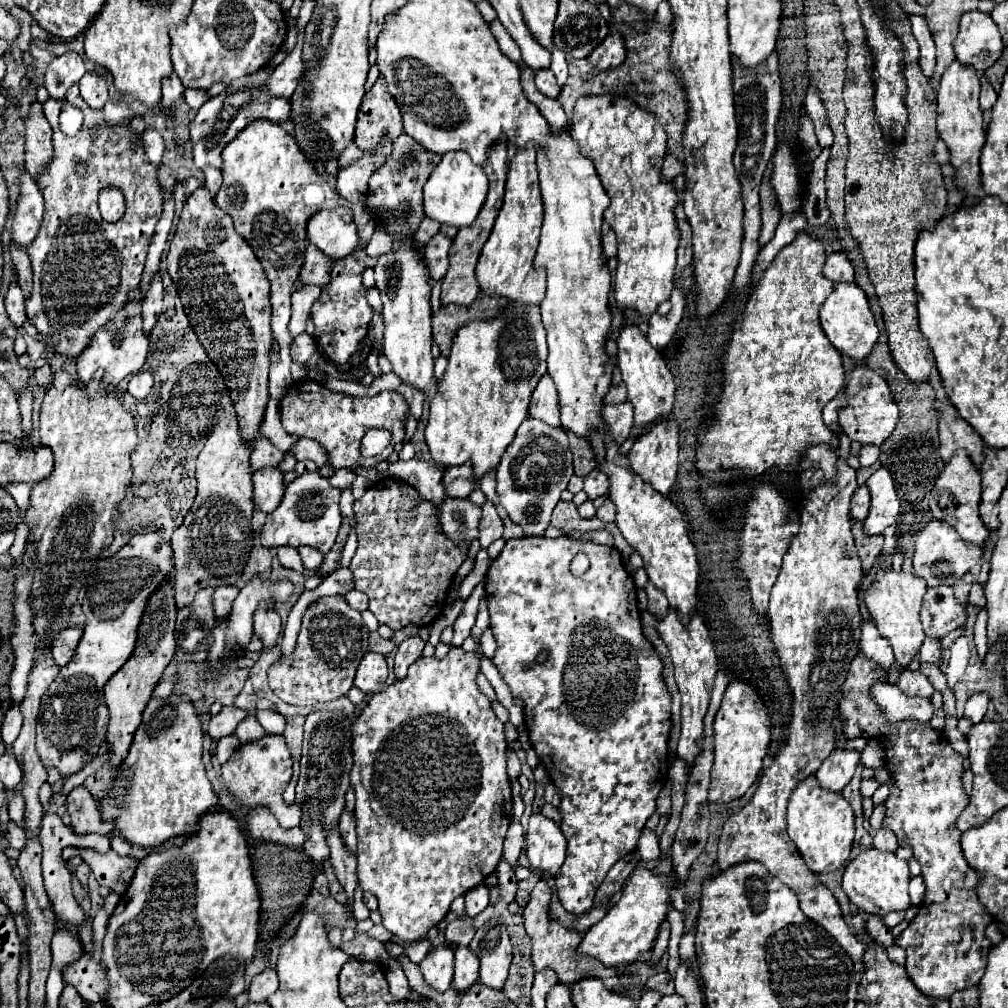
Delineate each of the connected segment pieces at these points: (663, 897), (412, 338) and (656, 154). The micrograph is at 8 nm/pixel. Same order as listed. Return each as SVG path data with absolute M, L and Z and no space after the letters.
M636 863L634 873L630 873L630 877L626 879L626 883L622 887L620 901L608 909L608 913L604 915L602 921L598 921L596 925L590 927L590 931L584 935L584 939L576 951L580 955L598 959L606 967L634 963L644 951L652 949L652 945L654 945L658 925L666 919L666 911L668 911L668 903L670 903L668 887L672 881L678 883L678 879L674 875L660 877L660 875L654 875L650 869L646 869L642 863Z
M398 247L382 255L374 267L376 287L382 291L382 315L384 315L384 355L392 363L392 371L402 383L426 391L434 379L432 347L432 311L430 311L430 283L424 257L412 247Z
M588 95L576 101L574 117L570 123L570 135L582 145L582 155L588 157L610 197L610 207L604 211L604 221L614 229L618 239L618 269L614 279L614 297L620 311L636 311L644 321L648 321L660 303L668 301L674 291L674 269L676 269L676 247L680 231L676 227L674 205L678 195L672 183L660 181L660 167L666 151L666 131L654 119L652 113L638 109L632 101L628 103L618 95Z

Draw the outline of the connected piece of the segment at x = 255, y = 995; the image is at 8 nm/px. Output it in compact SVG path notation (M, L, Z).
M266 969L264 973L256 975L250 983L250 1001L252 1003L260 1003L260 1001L266 1001L274 991L278 989L278 977L276 977L276 971L274 969Z

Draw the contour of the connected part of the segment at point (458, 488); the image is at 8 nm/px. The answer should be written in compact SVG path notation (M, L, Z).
M464 463L464 465L446 467L442 485L450 497L468 497L470 491L478 487L478 481L472 477L472 465Z

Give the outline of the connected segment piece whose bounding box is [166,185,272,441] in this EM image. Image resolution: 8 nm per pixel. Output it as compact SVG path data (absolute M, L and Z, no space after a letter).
M204 185L184 203L166 261L198 341L226 379L242 435L252 441L268 403L272 309L264 269L250 245L236 233L232 219L216 207Z

